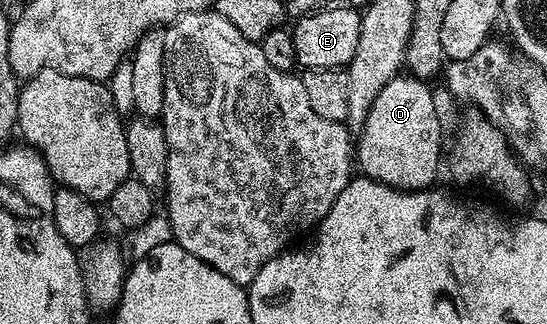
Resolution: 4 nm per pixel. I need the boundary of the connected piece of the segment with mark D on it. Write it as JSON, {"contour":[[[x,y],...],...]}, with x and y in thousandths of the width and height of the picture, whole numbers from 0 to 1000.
{"contour":[[[728,228],[678,315],[678,340],[671,352],[671,377],[656,398],[649,432],[649,506],[676,556],[728,580],[739,593],[770,593],[775,580],[793,577],[799,515],[810,506],[810,457],[806,469],[806,404],[810,386],[803,352],[795,352],[793,318],[788,315],[786,262],[775,247],[746,228]]]}

